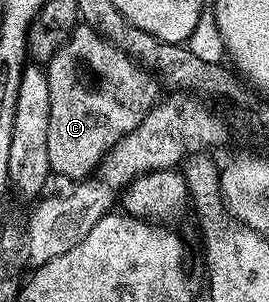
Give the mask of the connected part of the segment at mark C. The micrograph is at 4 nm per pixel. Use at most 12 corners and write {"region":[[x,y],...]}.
{"region":[[79,24],[45,66],[48,163],[85,179],[159,78]]}

